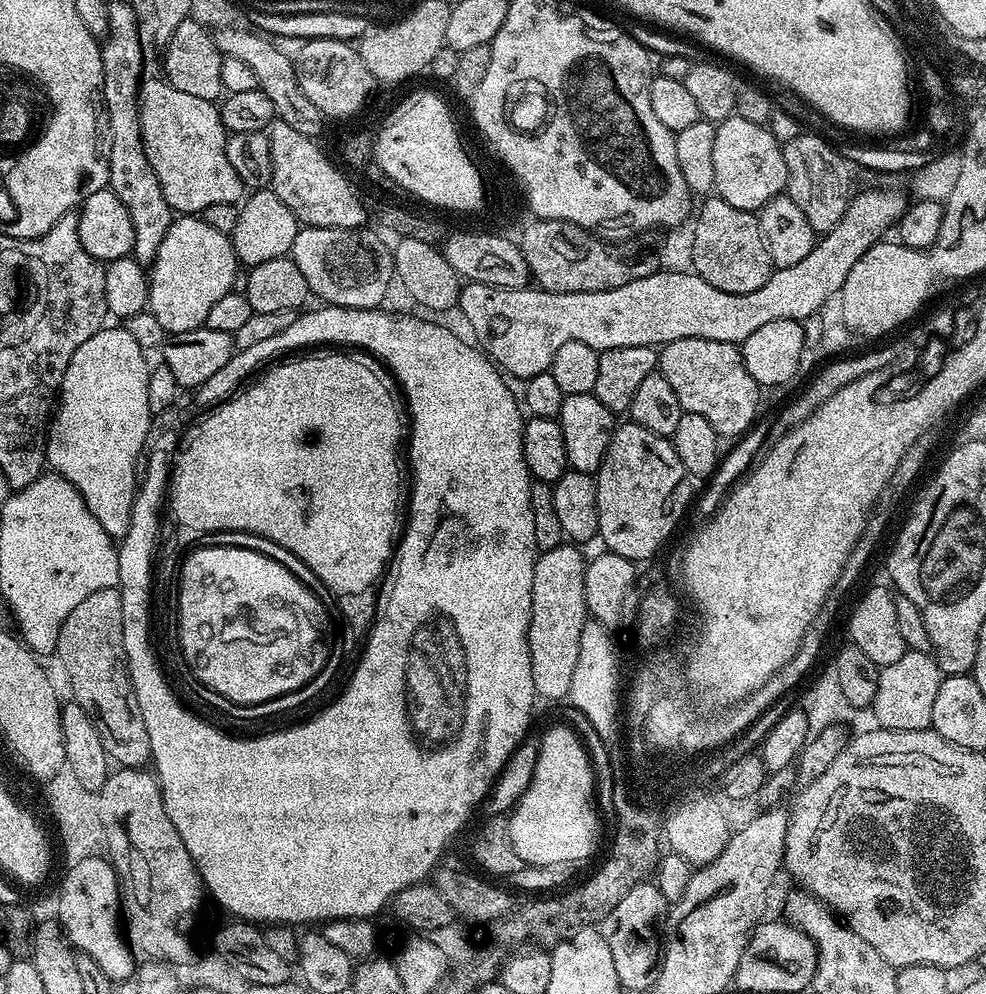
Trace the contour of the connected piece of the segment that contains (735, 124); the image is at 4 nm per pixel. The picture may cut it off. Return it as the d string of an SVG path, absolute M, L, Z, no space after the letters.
M731 115L716 124L714 138L714 192L720 199L738 206L738 210L756 212L785 191L786 163L782 144L762 124L746 122L746 118Z

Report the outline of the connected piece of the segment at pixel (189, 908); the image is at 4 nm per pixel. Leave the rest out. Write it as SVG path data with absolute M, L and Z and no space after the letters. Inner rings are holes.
M117 767L109 771L106 782L99 790L102 827L108 843L106 856L120 881L122 916L126 921L126 939L133 949L141 948L145 957L164 960L173 966L190 964L192 954L192 931L200 920L200 911L206 901L206 889L200 881L198 870L186 850L186 842L178 838L170 814L166 814L164 795L160 792L160 781L144 768Z

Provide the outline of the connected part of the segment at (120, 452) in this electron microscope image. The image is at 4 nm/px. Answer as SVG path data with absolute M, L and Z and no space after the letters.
M105 326L86 338L86 342L74 350L70 366L66 366L58 403L50 421L48 445L44 448L47 467L55 475L70 482L78 494L82 494L90 514L102 522L102 530L106 530L106 534L116 542L123 540L130 530L132 503L138 491L138 469L146 452L144 443L148 440L148 431L154 428L154 413L150 410L150 401L146 395L149 371L150 363L144 357L134 333L124 328Z

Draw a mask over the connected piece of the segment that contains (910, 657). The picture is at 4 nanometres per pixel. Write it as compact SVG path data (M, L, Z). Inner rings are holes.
M906 650L898 662L881 668L878 678L878 694L874 694L871 715L876 715L875 723L890 730L929 730L934 718L934 697L942 679L935 656L926 652Z

